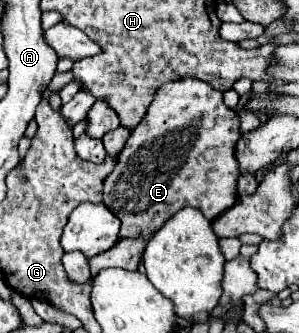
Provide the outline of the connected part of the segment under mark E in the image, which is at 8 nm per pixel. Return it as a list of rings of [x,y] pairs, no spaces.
[[[181,78],[181,80],[173,80],[173,82],[163,84],[163,86],[157,90],[157,94],[155,94],[155,98],[153,98],[153,102],[151,102],[151,106],[149,106],[145,118],[137,124],[137,128],[135,128],[133,134],[129,136],[125,148],[121,150],[121,154],[119,154],[119,158],[117,158],[117,164],[115,164],[115,170],[105,178],[105,184],[103,184],[103,204],[121,220],[121,238],[131,238],[131,236],[137,238],[137,236],[139,236],[139,238],[145,238],[145,240],[149,242],[149,240],[153,238],[153,234],[155,234],[173,214],[177,214],[181,208],[187,208],[187,206],[201,210],[201,214],[203,214],[207,220],[215,220],[215,218],[221,216],[225,210],[229,210],[229,208],[239,200],[239,194],[237,194],[239,162],[237,162],[237,158],[235,158],[235,144],[237,144],[237,140],[239,140],[239,118],[237,118],[237,114],[235,114],[231,108],[227,108],[227,106],[223,104],[223,92],[215,90],[211,84],[207,84],[207,82],[203,82],[203,80],[197,80],[197,78]]]

